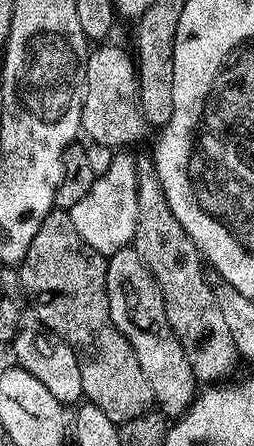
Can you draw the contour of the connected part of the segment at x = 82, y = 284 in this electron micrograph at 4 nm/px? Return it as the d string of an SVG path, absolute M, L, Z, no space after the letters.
M53 208L37 227L25 259L17 266L19 286L34 320L65 342L77 355L81 367L84 398L121 426L137 415L152 412L155 405L153 387L129 347L129 339L117 331L109 315L107 294L107 257L85 243L74 230L68 210Z

